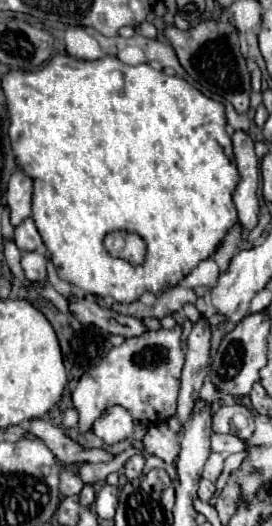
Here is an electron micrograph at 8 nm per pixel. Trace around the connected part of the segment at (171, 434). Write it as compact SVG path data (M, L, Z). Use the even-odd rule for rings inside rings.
M168 418L160 424L150 426L142 438L144 452L162 458L166 464L172 464L180 452L178 432L180 432L180 424L176 418Z

